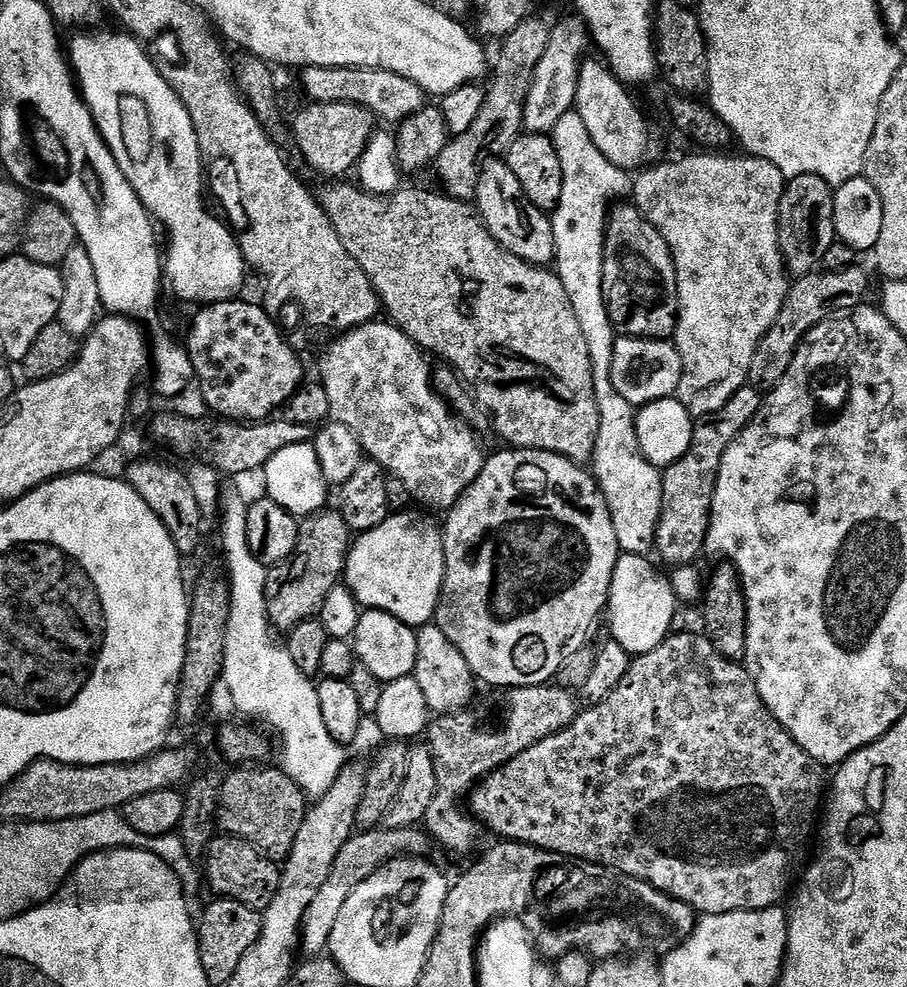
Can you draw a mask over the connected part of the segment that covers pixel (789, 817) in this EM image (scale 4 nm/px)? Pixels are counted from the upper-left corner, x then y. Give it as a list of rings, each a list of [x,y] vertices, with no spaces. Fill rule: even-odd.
[[[685,630],[669,634],[658,646],[654,646],[654,650],[635,657],[630,670],[626,670],[626,678],[614,686],[605,700],[585,707],[569,728],[563,728],[558,735],[530,746],[530,750],[518,754],[518,758],[484,777],[467,797],[466,804],[471,815],[483,827],[485,824],[493,828],[500,835],[497,837],[515,840],[517,844],[532,844],[535,848],[556,852],[576,862],[595,864],[622,876],[633,876],[654,886],[659,892],[673,896],[675,900],[686,902],[697,914],[717,916],[777,907],[781,903],[780,899],[789,895],[805,863],[804,855],[807,852],[809,855],[814,829],[822,812],[822,801],[826,796],[826,776],[824,780],[820,773],[823,772],[821,765],[810,759],[794,742],[792,735],[777,722],[774,714],[770,714],[747,667],[725,659],[714,650],[707,636],[696,632]]]

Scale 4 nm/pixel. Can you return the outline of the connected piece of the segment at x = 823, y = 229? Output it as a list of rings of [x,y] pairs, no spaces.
[[[814,174],[791,177],[784,185],[780,203],[780,250],[784,253],[784,267],[793,277],[809,276],[821,267],[824,255],[837,243],[834,226],[833,185]]]

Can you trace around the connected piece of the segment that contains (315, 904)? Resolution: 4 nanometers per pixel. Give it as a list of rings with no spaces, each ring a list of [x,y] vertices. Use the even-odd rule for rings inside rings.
[[[419,827],[415,828],[373,828],[371,830],[357,831],[338,850],[338,858],[334,858],[334,866],[330,870],[330,878],[322,882],[322,888],[318,890],[310,906],[306,906],[304,920],[300,923],[299,947],[304,947],[303,955],[325,955],[330,934],[334,930],[334,922],[346,902],[346,898],[359,884],[364,882],[370,874],[374,874],[377,868],[381,868],[389,860],[401,858],[424,858],[429,854],[430,840]]]

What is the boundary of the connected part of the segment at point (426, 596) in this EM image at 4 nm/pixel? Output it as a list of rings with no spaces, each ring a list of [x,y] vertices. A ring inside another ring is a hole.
[[[403,510],[391,513],[386,522],[374,530],[361,533],[349,549],[344,583],[354,594],[363,609],[381,609],[393,614],[399,621],[415,629],[435,619],[436,607],[440,602],[445,580],[445,544],[443,529],[436,524],[435,515],[420,511]]]

